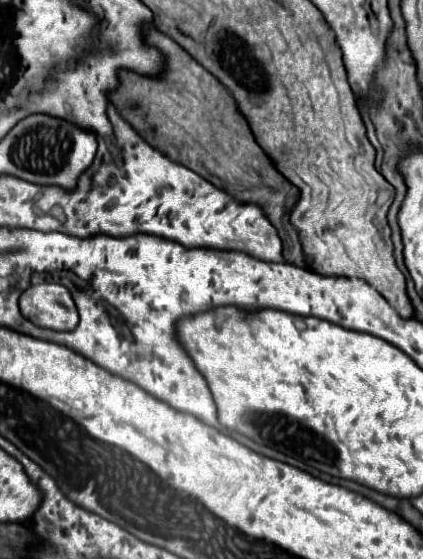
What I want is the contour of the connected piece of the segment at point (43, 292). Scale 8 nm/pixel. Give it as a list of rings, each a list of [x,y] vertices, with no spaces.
[[[44,282],[29,287],[19,298],[21,312],[37,326],[73,330],[79,322],[75,302],[61,284]]]

